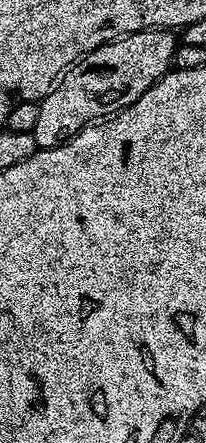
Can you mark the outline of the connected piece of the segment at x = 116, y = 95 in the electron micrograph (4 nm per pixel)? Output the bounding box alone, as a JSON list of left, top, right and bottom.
[34,29,177,149]

